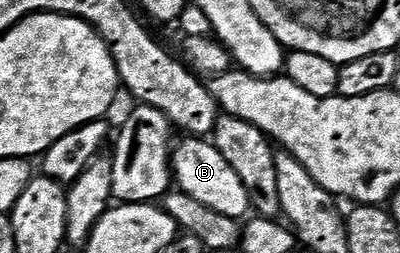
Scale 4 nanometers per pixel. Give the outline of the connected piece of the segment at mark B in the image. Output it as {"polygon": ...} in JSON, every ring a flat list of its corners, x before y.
{"polygon":[[186,138,183,144,173,149,172,152,172,180,177,191,196,198,196,202,204,202,212,210,220,214,228,214,228,218,241,221,251,215,250,199,244,182,228,161,216,150,213,142,206,138]]}

